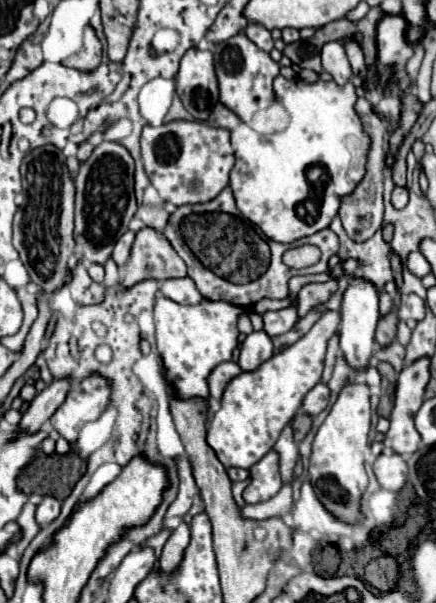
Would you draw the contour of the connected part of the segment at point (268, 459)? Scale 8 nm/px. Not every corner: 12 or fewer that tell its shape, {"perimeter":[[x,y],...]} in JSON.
{"perimeter":[[275,450],[249,468],[247,504],[273,498],[283,486]]}

